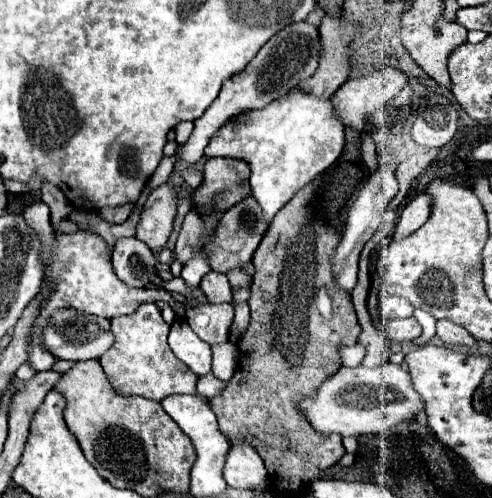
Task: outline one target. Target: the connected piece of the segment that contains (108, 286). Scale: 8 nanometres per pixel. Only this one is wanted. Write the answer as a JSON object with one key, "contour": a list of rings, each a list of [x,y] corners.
{"contour":[[[78,230],[74,234],[54,236],[54,244],[52,244],[50,256],[48,256],[46,280],[52,284],[50,294],[42,300],[40,312],[38,312],[36,322],[30,330],[30,344],[28,344],[28,364],[34,370],[50,370],[50,366],[56,362],[56,358],[52,358],[52,354],[40,346],[40,332],[42,332],[48,316],[56,308],[68,306],[68,308],[82,310],[86,314],[94,314],[94,316],[102,316],[102,318],[114,318],[120,314],[132,314],[138,308],[138,304],[144,304],[144,302],[166,300],[166,302],[170,302],[170,306],[174,306],[170,292],[162,290],[162,288],[152,288],[152,290],[128,288],[128,284],[124,284],[114,274],[112,264],[110,264],[108,244],[102,240],[102,236],[84,232],[84,230]]]}

